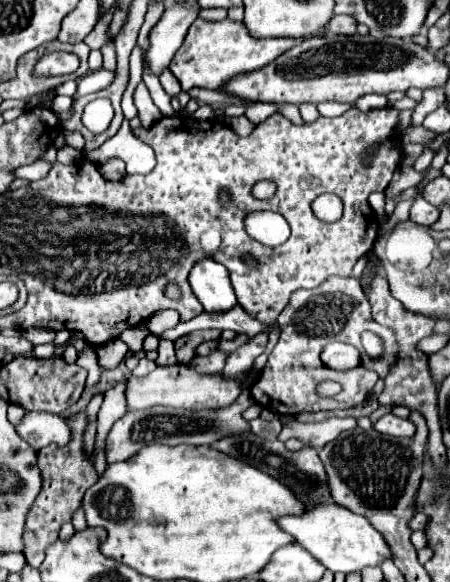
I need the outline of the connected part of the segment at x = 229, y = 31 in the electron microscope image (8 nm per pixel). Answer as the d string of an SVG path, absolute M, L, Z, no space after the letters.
M197 18L191 24L191 28L185 36L185 42L179 48L179 52L175 54L169 70L179 80L181 88L185 92L195 86L217 90L225 82L225 78L263 68L265 64L269 64L271 60L281 56L281 52L285 52L287 48L291 48L293 44L299 44L299 42L301 40L291 40L291 38L255 40L249 36L249 32L247 32L247 28L243 28L243 24L231 22L229 18L221 20L221 22L207 22L203 18Z

